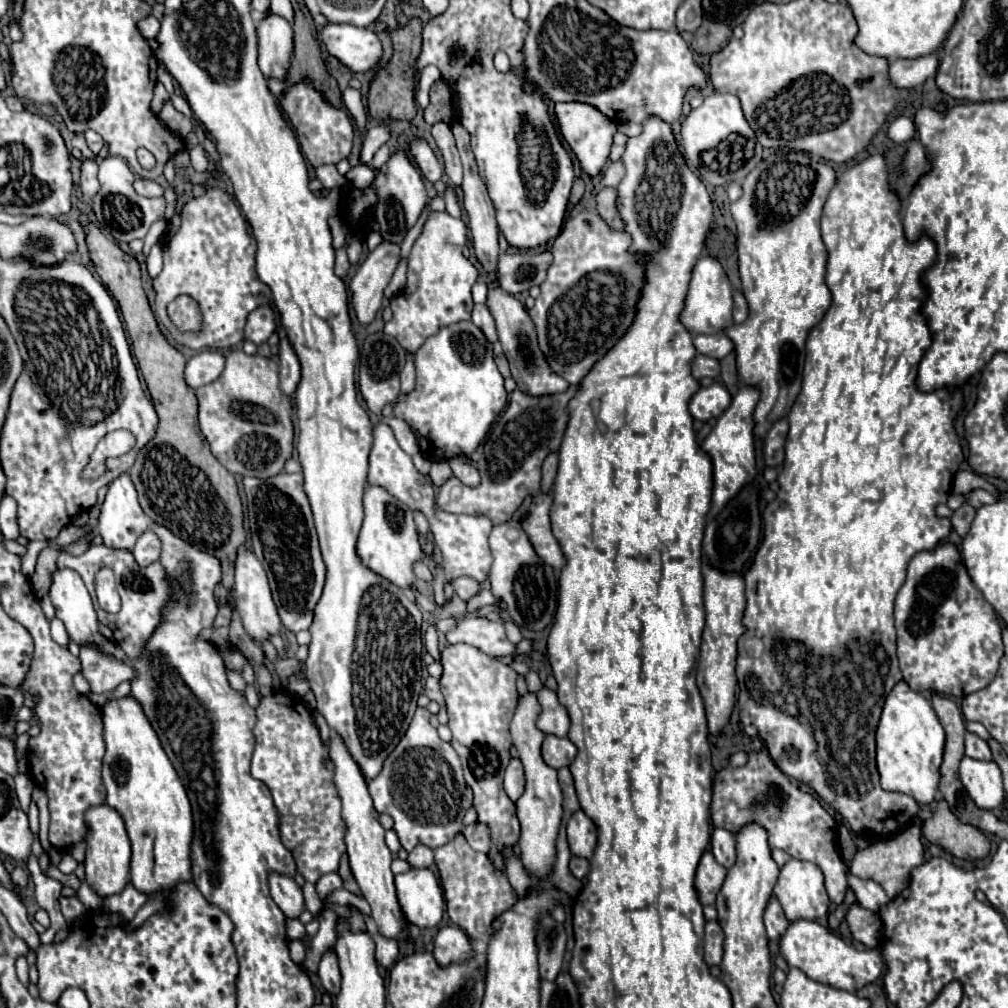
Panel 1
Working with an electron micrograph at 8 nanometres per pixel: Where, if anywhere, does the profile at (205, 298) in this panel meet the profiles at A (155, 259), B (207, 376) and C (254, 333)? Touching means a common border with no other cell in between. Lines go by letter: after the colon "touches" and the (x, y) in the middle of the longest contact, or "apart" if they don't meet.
A: touches (162, 261)
B: touches (207, 349)
C: touches (248, 315)

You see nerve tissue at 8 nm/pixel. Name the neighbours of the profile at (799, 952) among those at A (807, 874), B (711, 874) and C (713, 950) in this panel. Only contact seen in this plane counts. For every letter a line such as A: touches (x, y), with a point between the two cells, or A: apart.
A: touches (805, 918)
B: apart
C: apart

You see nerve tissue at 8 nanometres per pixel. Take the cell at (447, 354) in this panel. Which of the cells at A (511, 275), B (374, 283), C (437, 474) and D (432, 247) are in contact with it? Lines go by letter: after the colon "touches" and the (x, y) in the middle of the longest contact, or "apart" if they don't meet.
A: apart
B: apart
C: touches (439, 459)
D: touches (441, 330)

